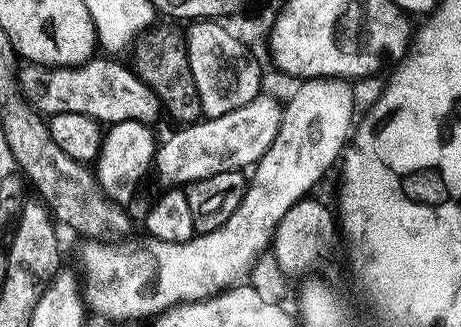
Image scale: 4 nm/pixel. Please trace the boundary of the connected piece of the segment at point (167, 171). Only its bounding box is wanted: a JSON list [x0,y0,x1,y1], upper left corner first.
[159,93,282,185]

